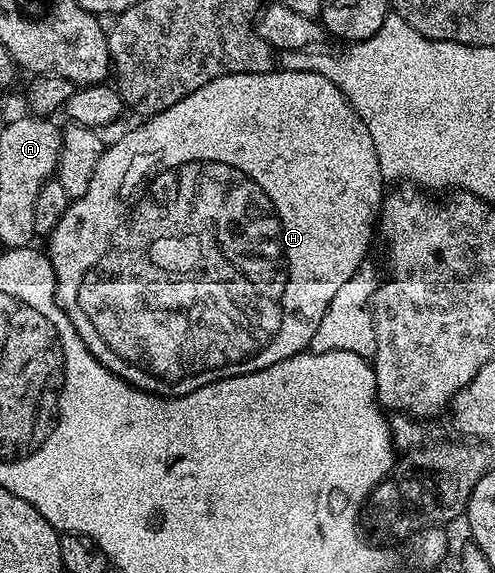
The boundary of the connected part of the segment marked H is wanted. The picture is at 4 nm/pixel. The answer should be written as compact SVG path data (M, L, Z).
M275 68L266 74L225 74L208 84L204 88L196 88L180 104L172 104L159 114L151 114L145 119L143 126L122 134L114 143L107 145L102 151L100 160L96 164L96 172L92 172L92 180L88 184L88 192L84 192L82 198L71 201L69 208L60 216L56 228L48 236L50 250L48 257L54 275L58 281L58 303L63 312L72 320L76 332L80 332L80 340L116 376L123 378L128 384L132 384L137 390L147 390L149 394L160 394L163 398L179 398L188 392L196 392L196 388L204 388L204 384L212 384L221 378L240 376L248 372L260 372L260 368L268 368L272 364L280 364L280 360L288 360L288 356L296 356L303 353L309 347L312 336L316 336L316 328L320 328L320 320L324 320L324 312L328 304L332 304L332 296L347 282L367 261L366 253L370 250L370 241L376 238L376 223L382 213L382 200L384 197L384 179L380 172L380 164L376 160L376 148L372 144L372 136L368 136L368 128L362 117L355 112L352 104L342 95L342 90L332 84L332 80L324 80L316 72L304 72L303 70L284 70Z

